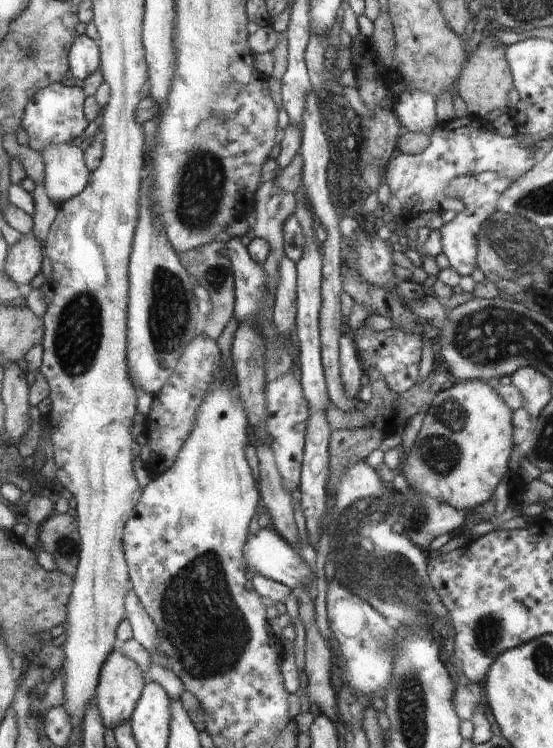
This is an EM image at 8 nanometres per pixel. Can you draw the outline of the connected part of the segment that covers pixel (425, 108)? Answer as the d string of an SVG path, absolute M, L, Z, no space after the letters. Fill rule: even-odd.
M422 90L402 91L398 94L394 106L406 131L429 134L433 132L432 128L436 126L436 114L434 114L434 98L431 94Z

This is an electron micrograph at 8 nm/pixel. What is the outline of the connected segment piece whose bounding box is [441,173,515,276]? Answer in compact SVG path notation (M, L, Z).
M480 173L474 176L458 176L448 184L448 196L450 198L460 198L464 205L464 210L459 211L457 216L441 228L441 243L443 252L448 258L450 266L458 272L460 276L471 276L478 268L476 255L478 246L478 232L480 225L486 218L498 211L500 196L512 186L514 180L498 176L498 174Z

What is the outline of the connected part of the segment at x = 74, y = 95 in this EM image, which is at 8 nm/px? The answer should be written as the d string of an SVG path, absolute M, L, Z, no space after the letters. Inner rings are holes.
M62 83L52 84L37 93L28 103L27 113L24 116L24 126L30 139L29 145L34 150L44 153L46 146L50 144L62 144L62 142L72 142L80 138L90 126L85 110L87 97L84 88L74 85L65 86Z

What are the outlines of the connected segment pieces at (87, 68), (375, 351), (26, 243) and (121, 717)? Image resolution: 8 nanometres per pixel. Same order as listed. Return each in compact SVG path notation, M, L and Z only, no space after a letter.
M80 35L72 47L71 73L75 78L88 80L102 67L102 50L97 40Z
M362 325L356 330L356 348L358 348L358 356L360 356L362 364L364 367L370 366L382 374L388 388L396 394L407 392L417 384L420 346L422 346L422 342L420 342L418 333L408 334L400 328L392 327L382 332L374 332Z
M38 235L26 236L10 247L6 272L10 280L20 288L28 290L36 276L42 273L42 264L46 260L46 245Z
M121 649L112 652L111 658L106 662L106 665L104 665L95 699L98 702L98 706L100 706L100 712L102 712L102 716L104 716L106 726L115 730L116 726L132 720L136 712L136 705L147 683L144 670L132 656L124 654Z

